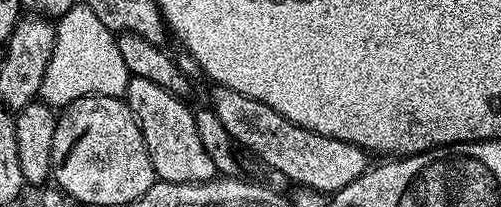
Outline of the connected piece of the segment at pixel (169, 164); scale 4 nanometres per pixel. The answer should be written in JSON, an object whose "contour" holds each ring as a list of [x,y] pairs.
{"contour":[[[133,77],[127,86],[125,102],[135,115],[141,137],[147,146],[149,161],[162,182],[208,183],[216,178],[213,157],[205,153],[201,137],[197,137],[195,111],[187,108],[188,104],[184,100],[161,89],[161,85],[153,85],[153,81],[145,81],[145,77]]]}

